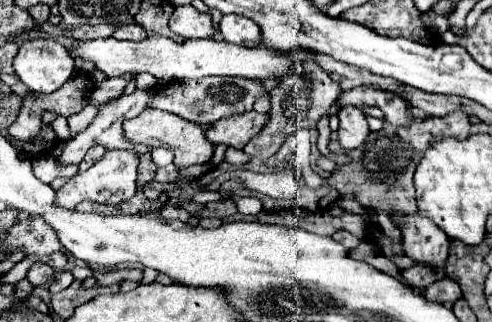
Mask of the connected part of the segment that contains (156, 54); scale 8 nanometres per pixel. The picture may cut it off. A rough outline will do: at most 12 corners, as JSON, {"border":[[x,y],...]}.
{"border":[[165,36],[75,42],[107,78],[305,76],[301,54]]}

